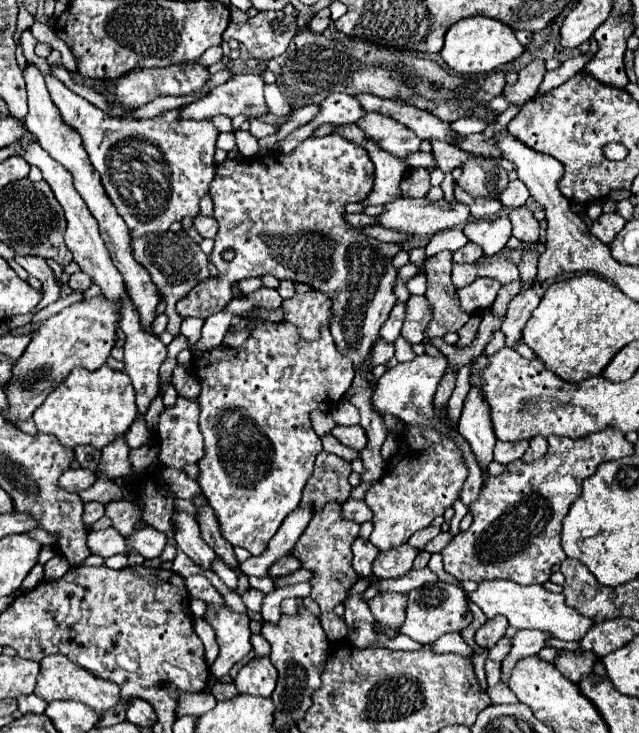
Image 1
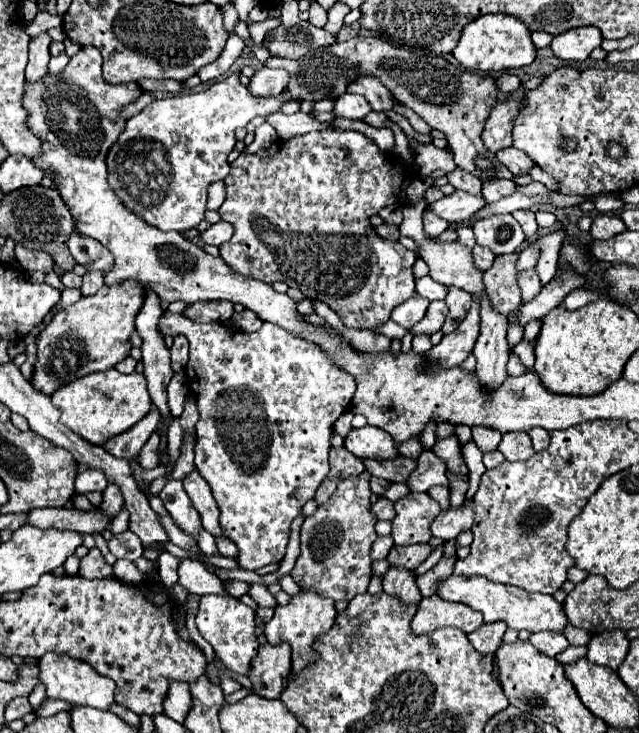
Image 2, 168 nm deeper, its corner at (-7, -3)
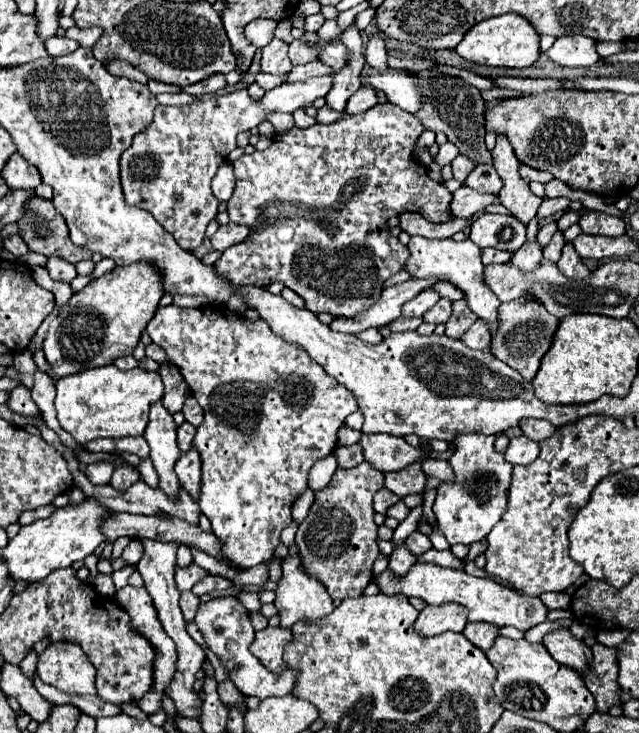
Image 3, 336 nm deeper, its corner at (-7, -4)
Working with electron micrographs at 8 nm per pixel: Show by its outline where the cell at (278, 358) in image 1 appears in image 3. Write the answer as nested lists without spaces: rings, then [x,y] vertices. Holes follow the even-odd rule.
[[[174,304],[166,306],[166,308],[158,308],[154,318],[148,322],[146,332],[150,334],[152,342],[162,346],[168,354],[168,362],[176,364],[180,368],[180,374],[184,376],[188,388],[192,390],[194,398],[200,402],[200,406],[204,408],[204,422],[198,426],[198,434],[192,440],[192,446],[198,450],[200,458],[202,458],[202,490],[200,490],[200,510],[202,514],[208,516],[208,520],[212,522],[212,532],[218,536],[220,544],[222,544],[222,554],[236,566],[242,568],[252,568],[258,564],[268,562],[274,556],[276,546],[280,544],[280,532],[292,522],[292,506],[296,502],[296,498],[308,490],[308,472],[310,468],[326,458],[328,454],[334,452],[336,448],[336,432],[338,428],[344,424],[346,416],[352,414],[358,406],[356,400],[352,396],[350,390],[346,390],[342,384],[338,384],[332,376],[328,376],[320,364],[316,364],[300,346],[288,344],[282,338],[278,338],[270,326],[264,320],[256,320],[256,322],[248,322],[246,318],[226,312],[228,308],[224,306],[204,306],[204,308],[178,308]]]

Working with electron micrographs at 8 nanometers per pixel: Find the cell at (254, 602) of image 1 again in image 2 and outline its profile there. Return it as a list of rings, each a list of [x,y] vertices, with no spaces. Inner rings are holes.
[[[184,559],[180,563],[178,575],[180,575],[178,583],[194,595],[206,595],[206,593],[226,595],[222,581],[214,573],[210,573],[202,563],[198,563],[194,559]]]

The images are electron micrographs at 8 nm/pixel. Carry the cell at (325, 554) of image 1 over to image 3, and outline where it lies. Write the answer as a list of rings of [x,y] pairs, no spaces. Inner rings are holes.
[[[362,462],[360,466],[354,466],[350,470],[338,468],[330,480],[330,484],[316,494],[316,500],[310,508],[310,514],[306,520],[298,526],[296,532],[296,546],[300,550],[300,564],[310,578],[324,584],[330,598],[352,598],[360,596],[368,582],[372,580],[372,564],[380,556],[378,550],[378,524],[374,522],[374,508],[372,508],[372,494],[384,486],[384,474],[380,470],[374,470],[368,462]]]

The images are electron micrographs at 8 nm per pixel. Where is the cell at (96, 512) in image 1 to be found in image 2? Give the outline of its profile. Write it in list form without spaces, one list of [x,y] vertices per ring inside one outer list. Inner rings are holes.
[[[110,483],[110,485],[104,489],[104,501],[102,501],[100,509],[102,509],[104,513],[110,513],[110,517],[112,517],[112,515],[116,517],[116,513],[122,509],[122,505],[124,505],[124,499],[122,499],[120,489]]]

